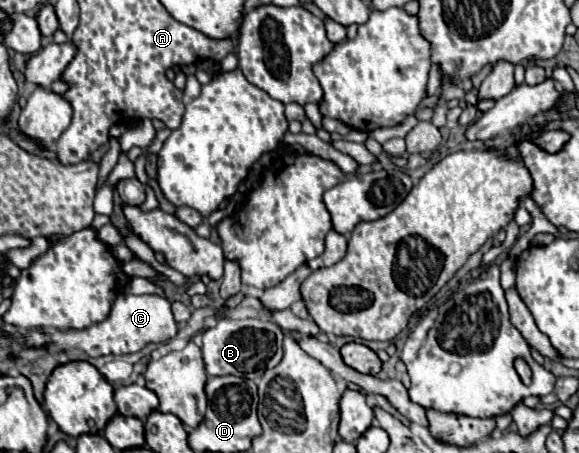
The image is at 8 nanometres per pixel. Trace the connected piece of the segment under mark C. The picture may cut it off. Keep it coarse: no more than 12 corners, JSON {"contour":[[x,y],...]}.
{"contour":[[118,294],[86,330],[26,330],[32,346],[130,354],[178,334],[170,302]]}

